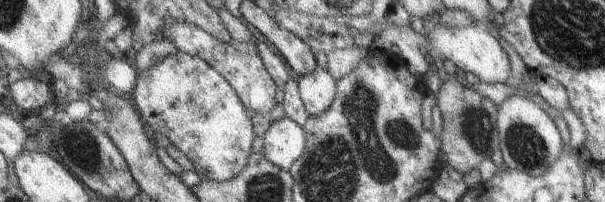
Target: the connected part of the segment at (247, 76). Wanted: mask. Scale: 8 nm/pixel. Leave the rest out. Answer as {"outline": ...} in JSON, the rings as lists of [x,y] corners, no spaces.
{"outline":[[[179,21],[171,22],[165,26],[161,39],[164,38],[170,40],[178,51],[200,57],[222,77],[225,77],[238,94],[250,117],[254,115],[266,116],[277,104],[274,98],[277,85],[266,71],[263,61],[259,58],[258,48],[252,41],[237,42],[236,40],[230,40],[229,43],[226,43],[212,37],[194,24]]]}

